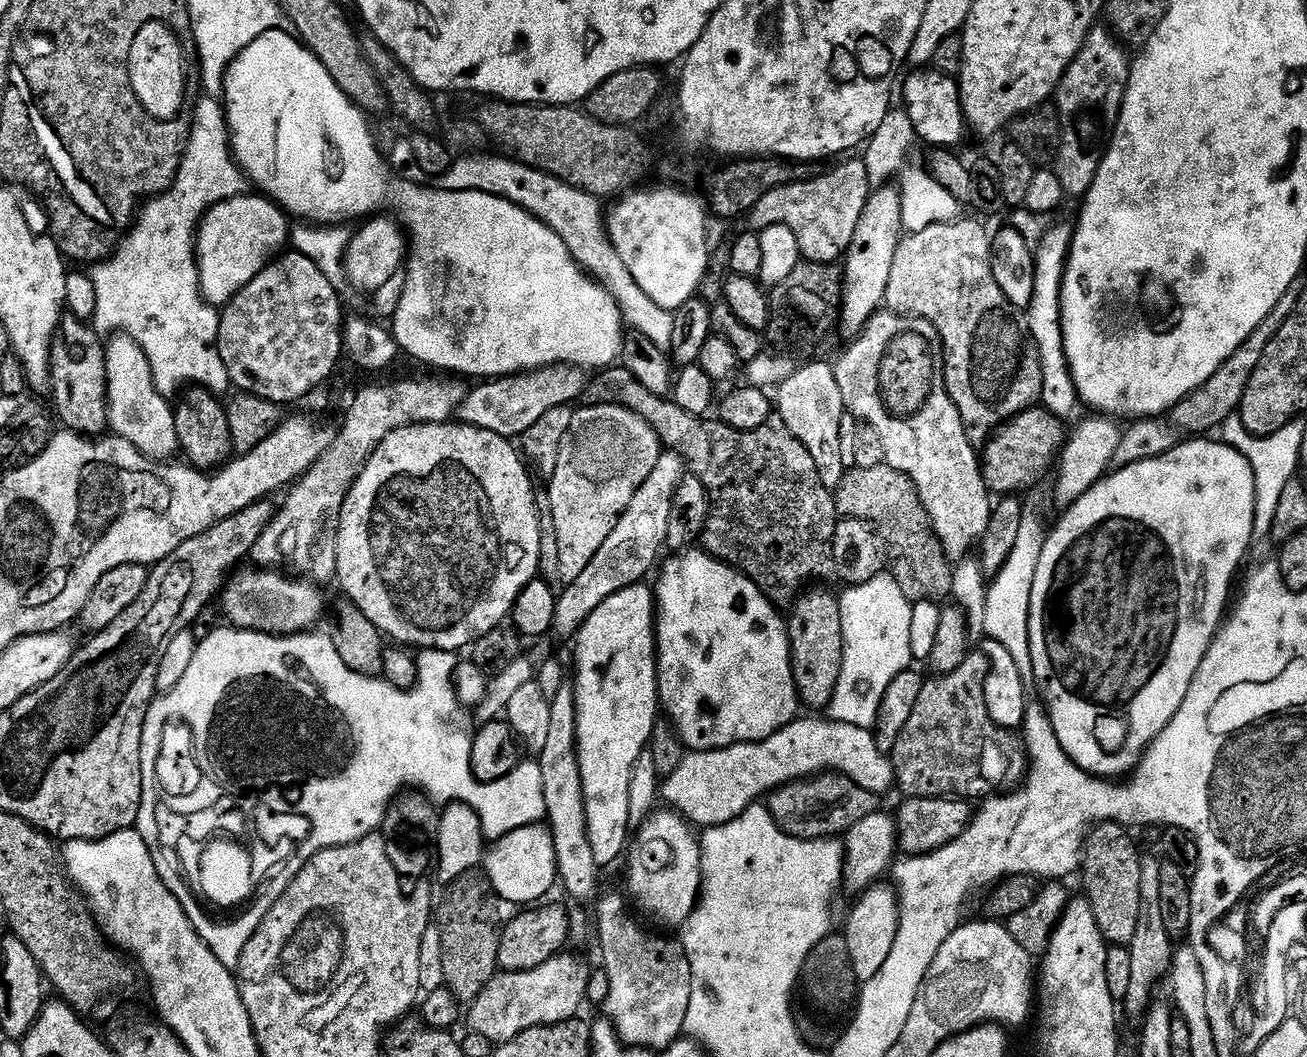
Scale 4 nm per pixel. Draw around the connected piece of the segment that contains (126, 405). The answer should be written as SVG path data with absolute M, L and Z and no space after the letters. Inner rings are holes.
M116 334L106 344L106 374L108 375L108 423L111 431L130 442L157 462L168 462L177 455L180 439L174 426L173 405L156 388L146 354L129 336Z

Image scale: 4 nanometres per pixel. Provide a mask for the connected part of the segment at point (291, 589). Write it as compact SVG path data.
M276 570L260 571L264 572L237 571L227 581L222 600L224 596L224 612L231 627L245 632L265 632L268 636L295 636L319 625L316 623L324 612L324 596L315 583L288 574L279 576Z

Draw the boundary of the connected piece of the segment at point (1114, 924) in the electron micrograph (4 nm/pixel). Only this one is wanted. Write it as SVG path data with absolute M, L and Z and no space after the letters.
M1096 824L1091 829L1086 844L1086 859L1082 864L1082 877L1088 883L1087 897L1096 914L1096 921L1104 931L1104 939L1112 946L1131 945L1140 929L1144 911L1142 852L1136 849L1135 842L1124 832L1127 831L1119 824Z

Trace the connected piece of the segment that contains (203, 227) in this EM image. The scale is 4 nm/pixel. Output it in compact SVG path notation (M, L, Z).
M241 194L232 200L224 200L223 203L216 204L200 224L196 241L196 259L200 265L200 290L204 293L204 299L213 306L230 303L262 269L267 268L286 248L284 243L288 240L289 217L267 196L248 195Z

